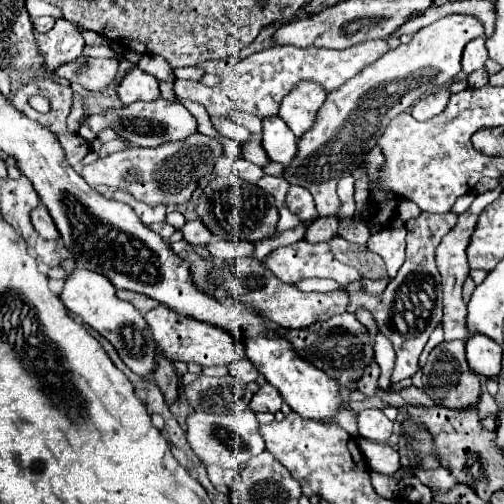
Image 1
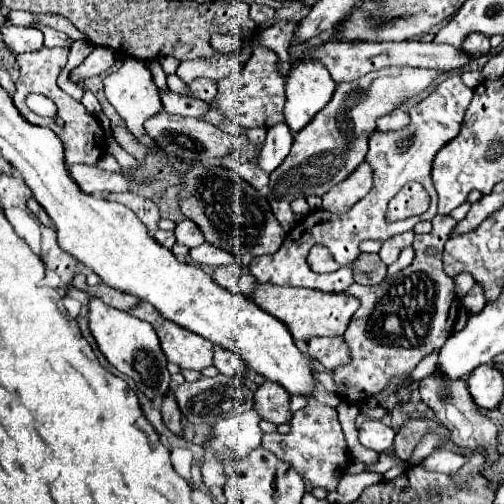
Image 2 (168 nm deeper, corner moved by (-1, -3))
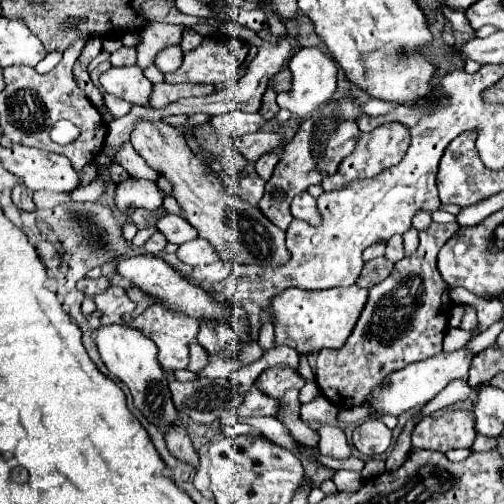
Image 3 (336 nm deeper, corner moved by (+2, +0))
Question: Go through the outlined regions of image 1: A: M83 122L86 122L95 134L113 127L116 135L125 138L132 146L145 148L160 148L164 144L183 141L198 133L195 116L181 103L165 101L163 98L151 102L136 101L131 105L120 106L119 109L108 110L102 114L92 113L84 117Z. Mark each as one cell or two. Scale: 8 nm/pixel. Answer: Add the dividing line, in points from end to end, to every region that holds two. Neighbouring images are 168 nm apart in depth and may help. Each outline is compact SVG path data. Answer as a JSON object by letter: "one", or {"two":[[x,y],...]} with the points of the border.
{"A":"one"}

